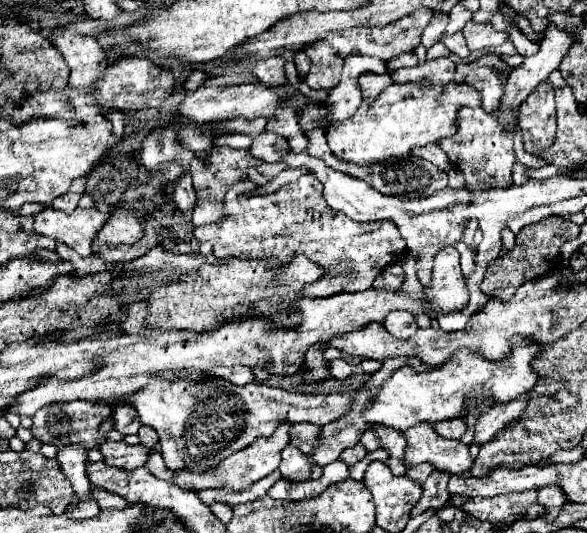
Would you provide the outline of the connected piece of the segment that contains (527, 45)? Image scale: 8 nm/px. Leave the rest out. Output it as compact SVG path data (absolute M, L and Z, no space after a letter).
M511 23L511 27L507 29L509 31L509 39L513 41L513 45L515 45L515 49L521 53L521 55L529 55L529 53L537 53L537 47L539 45L533 45L531 41L527 41L521 33L519 33L519 29Z

